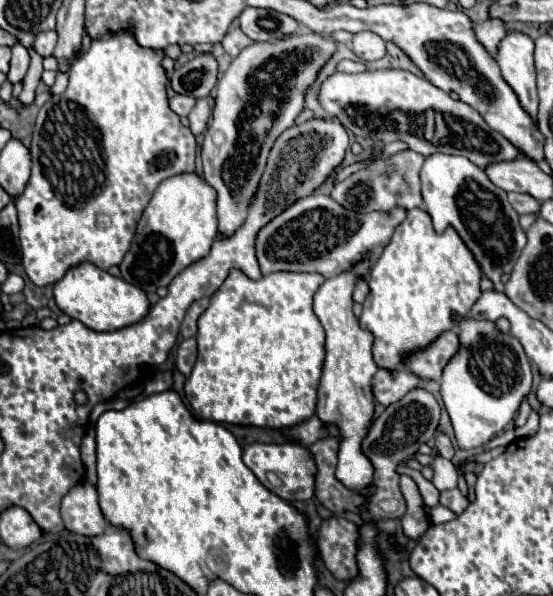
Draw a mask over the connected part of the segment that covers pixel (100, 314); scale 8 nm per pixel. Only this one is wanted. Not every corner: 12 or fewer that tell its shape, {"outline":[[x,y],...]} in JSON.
{"outline":[[89,262],[55,284],[67,316],[97,332],[137,324],[141,288]]}

